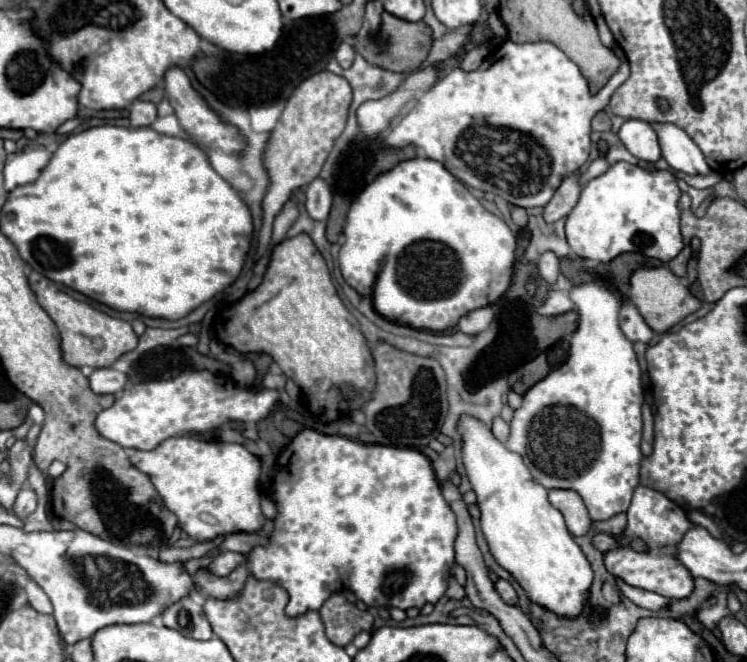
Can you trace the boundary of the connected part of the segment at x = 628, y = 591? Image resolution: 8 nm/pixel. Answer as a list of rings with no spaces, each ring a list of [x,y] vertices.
[[[616,579],[616,585],[618,585],[618,589],[620,589],[630,601],[634,601],[636,605],[640,605],[640,607],[644,607],[644,609],[658,611],[658,609],[664,609],[664,607],[670,603],[670,599],[666,599],[666,597],[662,597],[662,595],[658,595],[658,593],[652,593],[652,591],[644,591],[644,589],[632,587],[632,585],[628,585],[624,579]]]

